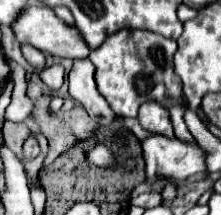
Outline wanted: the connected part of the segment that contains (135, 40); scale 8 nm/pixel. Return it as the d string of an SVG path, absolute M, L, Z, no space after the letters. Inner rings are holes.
M121 30L111 34L101 48L89 54L89 60L95 64L95 82L103 98L109 102L113 112L123 118L137 118L137 110L145 100L155 100L163 104L171 116L173 132L181 140L191 140L183 114L185 114L185 96L179 76L173 72L173 54L177 50L175 40L167 40L159 34L147 30Z

